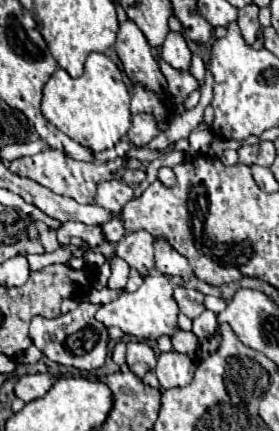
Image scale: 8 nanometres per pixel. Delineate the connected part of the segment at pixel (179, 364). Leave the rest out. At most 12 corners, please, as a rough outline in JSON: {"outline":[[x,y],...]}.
{"outline":[[160,354],[154,372],[160,388],[190,384],[194,358]]}

